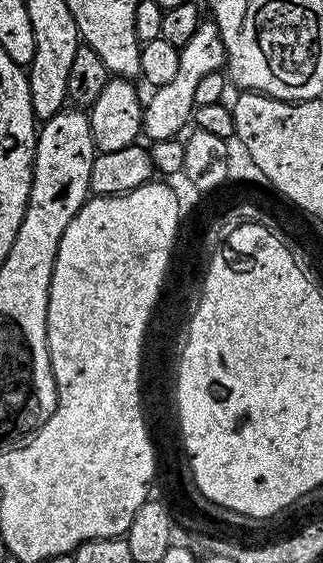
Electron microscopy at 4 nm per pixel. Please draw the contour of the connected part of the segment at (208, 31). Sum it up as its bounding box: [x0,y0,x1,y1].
[142,21,226,142]

